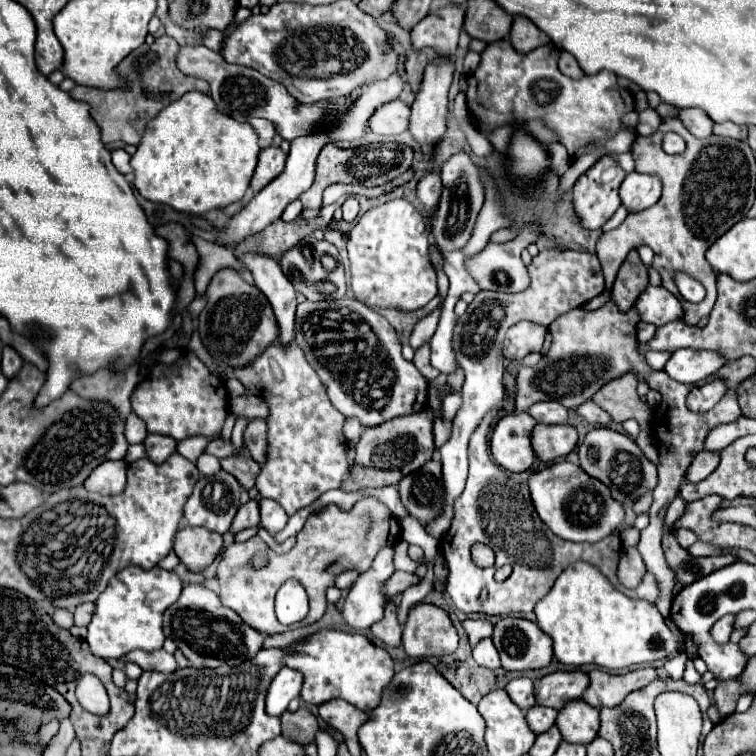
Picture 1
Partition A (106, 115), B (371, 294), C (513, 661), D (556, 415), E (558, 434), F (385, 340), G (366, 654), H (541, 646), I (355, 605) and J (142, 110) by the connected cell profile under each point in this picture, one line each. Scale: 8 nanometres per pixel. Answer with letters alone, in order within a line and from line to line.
A J
B
C H
D
E
F
G
I

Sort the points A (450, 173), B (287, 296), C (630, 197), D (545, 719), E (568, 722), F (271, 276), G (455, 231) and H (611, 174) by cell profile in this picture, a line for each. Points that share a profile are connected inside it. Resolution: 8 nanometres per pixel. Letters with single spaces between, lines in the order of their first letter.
A G
B F
C
D
E
H

